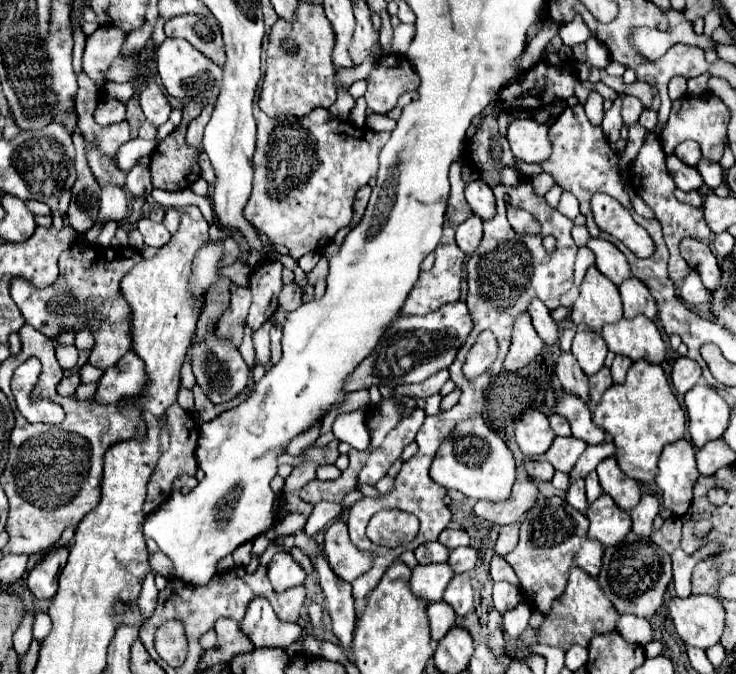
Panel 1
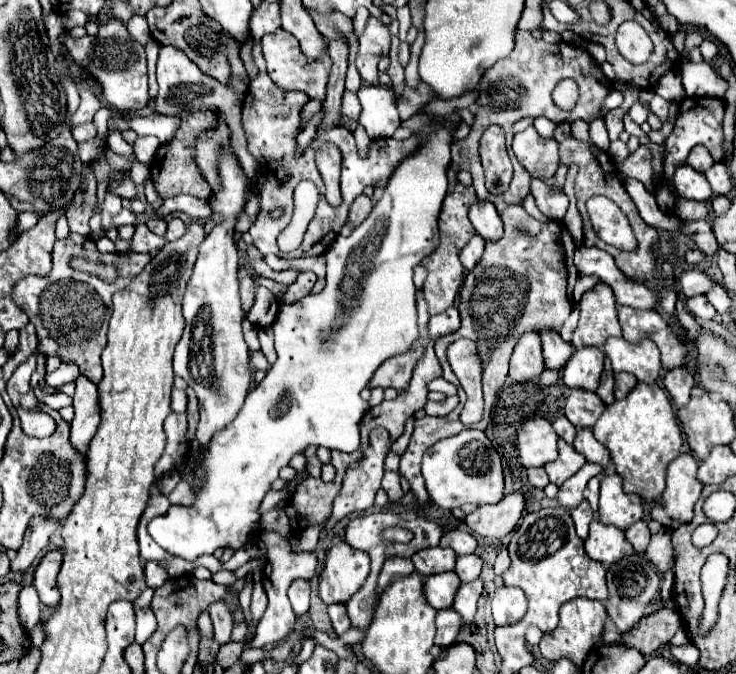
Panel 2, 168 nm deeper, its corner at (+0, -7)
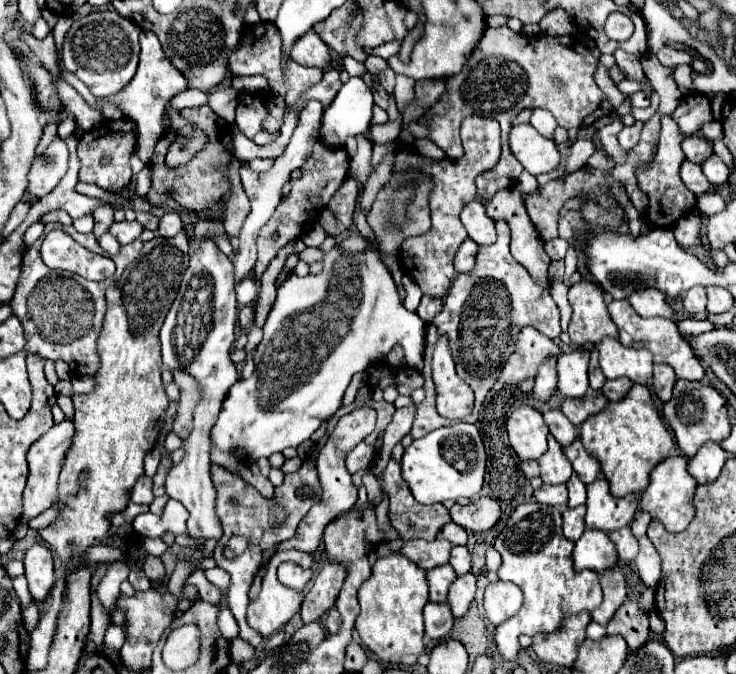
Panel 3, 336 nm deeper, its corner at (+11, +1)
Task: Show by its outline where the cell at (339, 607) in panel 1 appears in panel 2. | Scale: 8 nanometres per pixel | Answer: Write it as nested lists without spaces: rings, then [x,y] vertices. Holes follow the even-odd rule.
[[[329,605],[329,617],[333,621],[333,629],[335,629],[337,635],[343,635],[351,627],[345,605]]]

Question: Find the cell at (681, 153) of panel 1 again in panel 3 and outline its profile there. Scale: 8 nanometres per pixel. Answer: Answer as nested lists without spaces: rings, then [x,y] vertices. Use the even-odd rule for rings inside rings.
[[[692,135],[692,137],[686,137],[682,141],[682,151],[684,151],[684,155],[686,155],[688,161],[702,163],[704,159],[708,159],[712,155],[712,145],[704,137]]]

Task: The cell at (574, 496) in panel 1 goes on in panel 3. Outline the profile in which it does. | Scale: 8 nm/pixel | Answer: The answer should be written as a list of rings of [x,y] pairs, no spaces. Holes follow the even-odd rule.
[[[578,505],[578,507],[566,507],[562,511],[564,517],[564,537],[570,541],[578,541],[586,529],[584,525],[584,515],[586,515],[586,507]]]

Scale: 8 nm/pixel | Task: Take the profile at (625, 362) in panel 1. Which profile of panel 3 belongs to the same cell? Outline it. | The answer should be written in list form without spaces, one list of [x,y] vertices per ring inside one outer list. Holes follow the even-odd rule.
[[[626,377],[608,379],[608,381],[604,383],[604,387],[602,387],[602,393],[606,395],[606,399],[618,401],[618,399],[622,399],[622,397],[628,393],[628,389],[630,389],[632,385],[634,385],[634,383],[632,383],[630,379],[626,379]]]

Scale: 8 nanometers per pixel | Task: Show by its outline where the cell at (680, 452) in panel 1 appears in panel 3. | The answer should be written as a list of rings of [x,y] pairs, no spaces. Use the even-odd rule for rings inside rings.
[[[672,455],[666,457],[662,463],[658,463],[658,467],[652,471],[650,475],[650,485],[648,489],[642,493],[640,497],[640,509],[650,513],[652,519],[662,521],[662,525],[672,531],[684,531],[688,527],[688,523],[694,517],[694,505],[692,505],[692,497],[696,491],[696,479],[692,479],[692,475],[686,471],[688,459],[684,455]]]

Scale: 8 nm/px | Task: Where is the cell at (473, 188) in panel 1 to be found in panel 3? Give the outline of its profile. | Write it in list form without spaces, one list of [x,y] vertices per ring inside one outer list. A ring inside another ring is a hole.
[[[474,199],[470,201],[464,209],[462,209],[462,223],[468,231],[468,237],[474,239],[478,245],[490,245],[496,241],[496,229],[494,229],[494,221],[486,215],[484,205]]]

